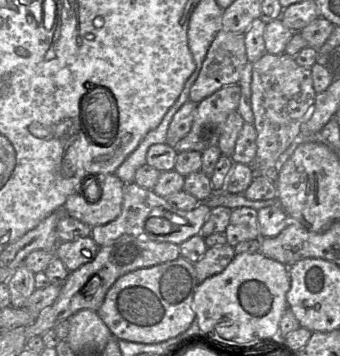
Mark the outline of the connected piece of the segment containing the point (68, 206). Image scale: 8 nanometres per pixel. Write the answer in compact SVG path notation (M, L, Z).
M115 173L96 175L100 184L99 197L89 200L82 191L69 195L64 206L65 215L91 226L107 224L121 213L125 183Z

